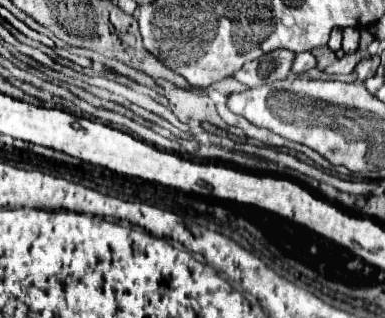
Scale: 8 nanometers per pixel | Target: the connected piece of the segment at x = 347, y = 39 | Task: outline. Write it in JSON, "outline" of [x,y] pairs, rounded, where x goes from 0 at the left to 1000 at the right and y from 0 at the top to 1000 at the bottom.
{"outline":[[[906,85],[906,91],[891,91],[891,160],[896,167],[922,167],[927,148],[932,148],[932,97]]]}

